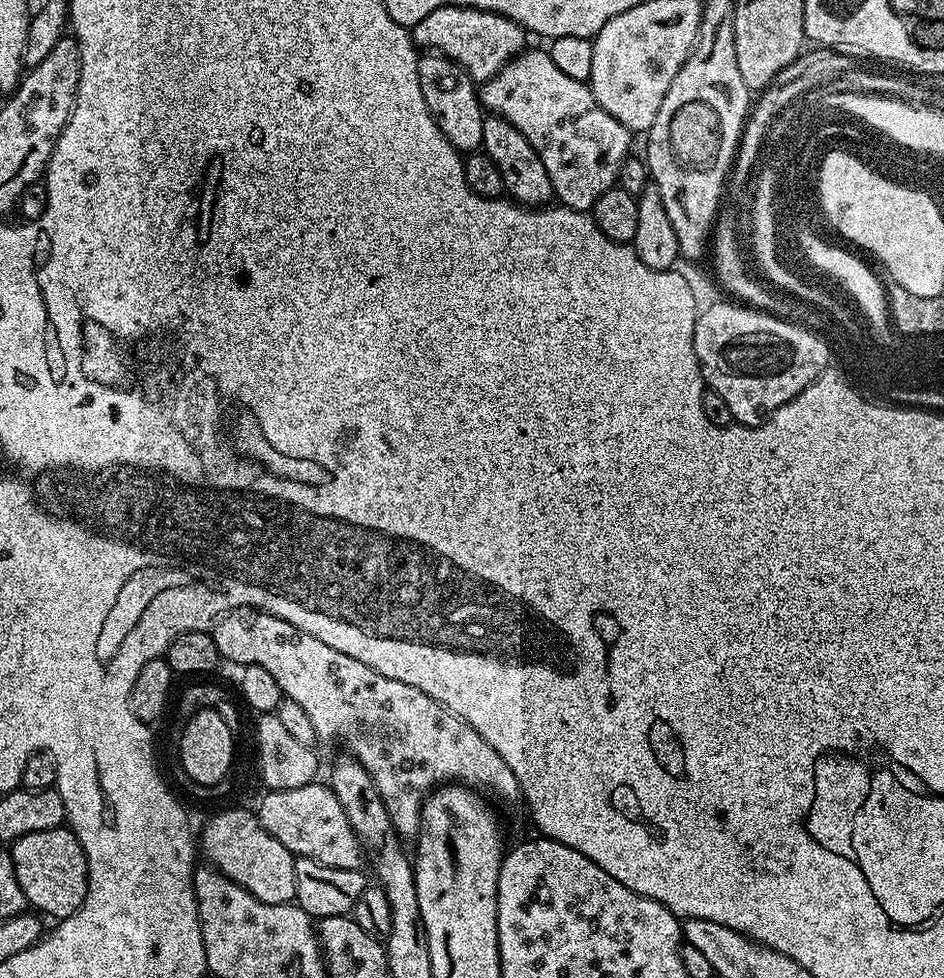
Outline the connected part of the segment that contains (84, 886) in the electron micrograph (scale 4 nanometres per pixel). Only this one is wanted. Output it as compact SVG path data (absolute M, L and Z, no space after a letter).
M61 826L20 836L11 841L10 851L18 886L22 886L25 901L31 907L33 904L37 913L63 918L80 909L88 893L88 863L71 828Z

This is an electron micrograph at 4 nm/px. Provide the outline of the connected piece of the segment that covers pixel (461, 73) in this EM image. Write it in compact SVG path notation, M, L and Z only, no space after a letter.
M439 54L421 55L416 62L416 73L418 82L422 86L422 98L426 98L426 106L430 110L438 130L442 130L442 134L446 134L446 138L455 146L457 152L467 154L477 151L482 145L482 126L486 115L486 109L480 103L477 81L472 79L472 75L465 68L458 66L458 62Z

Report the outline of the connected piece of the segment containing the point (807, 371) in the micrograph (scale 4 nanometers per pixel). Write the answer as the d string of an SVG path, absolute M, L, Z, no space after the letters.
M720 298L717 304L710 305L705 312L703 309L697 315L694 326L694 350L700 363L700 372L704 375L705 385L726 401L726 406L730 406L730 414L737 425L750 428L763 424L779 408L786 406L786 402L802 394L806 386L825 375L829 367L828 358L830 359L830 344L813 329L801 328L799 324L779 320L728 298Z

